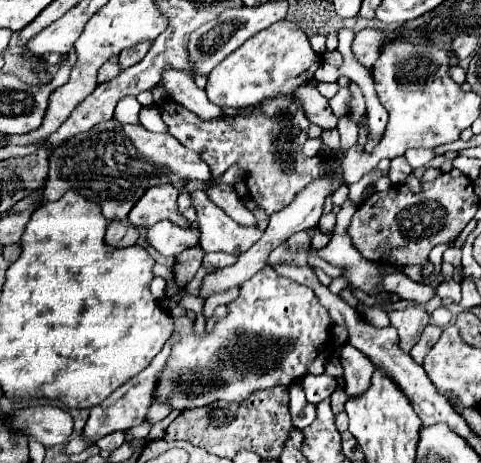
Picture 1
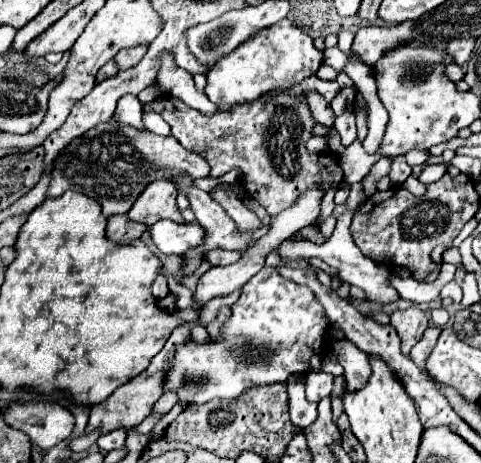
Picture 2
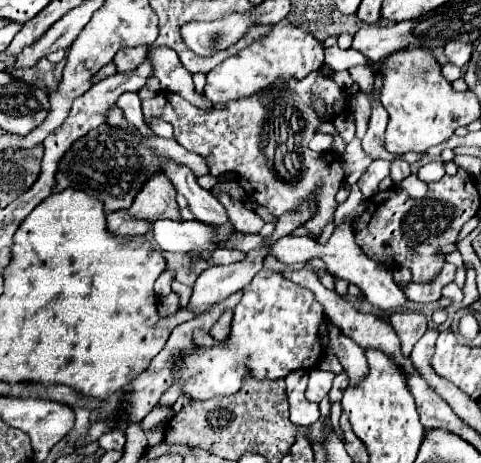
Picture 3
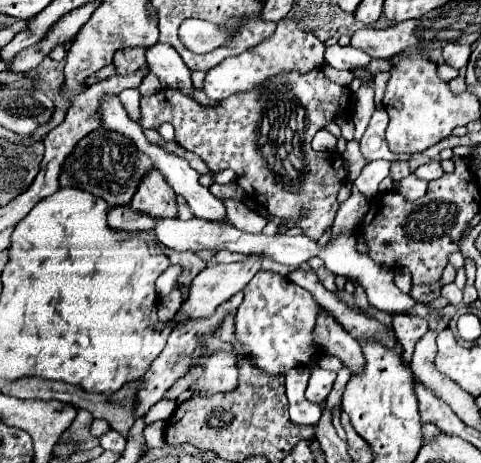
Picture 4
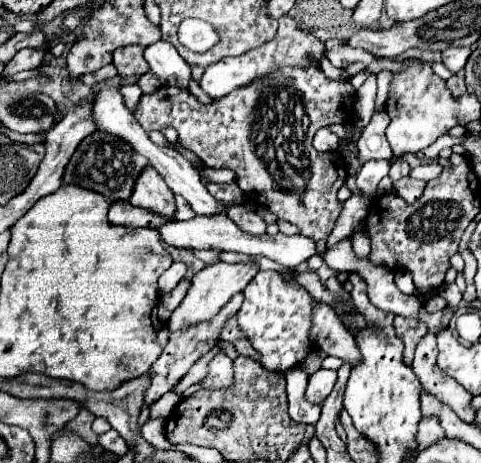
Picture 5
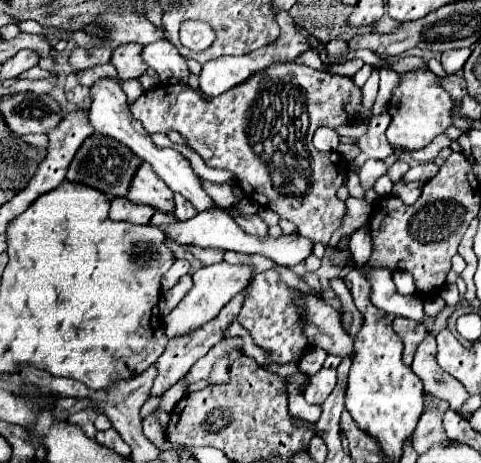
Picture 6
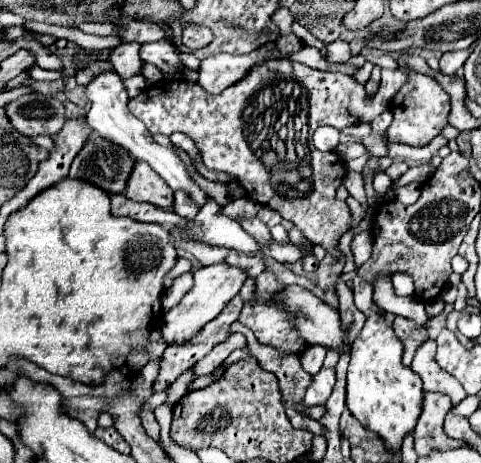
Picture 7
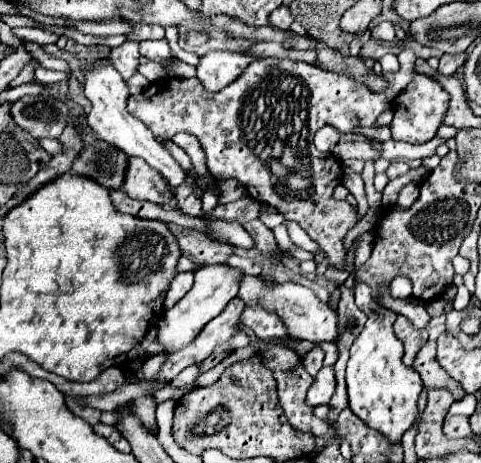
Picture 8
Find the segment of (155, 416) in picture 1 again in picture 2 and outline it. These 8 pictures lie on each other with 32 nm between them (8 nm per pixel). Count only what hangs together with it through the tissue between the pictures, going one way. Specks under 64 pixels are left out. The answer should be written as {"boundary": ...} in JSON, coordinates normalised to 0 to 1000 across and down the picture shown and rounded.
{"boundary":[[[345,847],[345,851],[333,855],[328,868],[320,873],[316,894],[333,894],[333,903],[337,903],[337,898],[345,898],[345,894],[358,886],[362,873],[366,873],[366,847]]]}

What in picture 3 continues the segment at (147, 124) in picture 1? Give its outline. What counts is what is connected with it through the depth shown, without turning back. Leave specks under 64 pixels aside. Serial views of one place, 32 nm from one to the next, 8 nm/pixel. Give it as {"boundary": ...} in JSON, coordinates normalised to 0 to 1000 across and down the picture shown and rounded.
{"boundary":[[[320,255],[320,259],[312,259],[308,276],[312,276],[320,289],[328,289],[328,294],[341,294],[341,298],[358,298],[358,272],[353,272],[349,263],[333,259],[333,255]]]}

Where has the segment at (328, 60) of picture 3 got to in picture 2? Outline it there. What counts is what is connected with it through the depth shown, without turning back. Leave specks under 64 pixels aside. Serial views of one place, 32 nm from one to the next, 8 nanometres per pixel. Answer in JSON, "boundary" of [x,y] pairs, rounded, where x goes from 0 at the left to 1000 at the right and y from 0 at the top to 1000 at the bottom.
{"boundary":[[[701,99],[682,106],[678,104],[672,117],[672,134],[705,153],[709,153],[723,134],[753,134],[740,114],[730,112],[728,121],[723,121],[707,110]]]}

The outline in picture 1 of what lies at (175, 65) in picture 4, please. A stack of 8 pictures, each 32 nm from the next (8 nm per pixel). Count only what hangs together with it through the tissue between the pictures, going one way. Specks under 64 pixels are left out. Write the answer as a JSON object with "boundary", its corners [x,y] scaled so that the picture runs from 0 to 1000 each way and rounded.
{"boundary":[[[349,151],[341,156],[341,173],[337,186],[345,190],[349,207],[378,225],[387,238],[403,242],[412,255],[420,259],[449,259],[466,251],[466,238],[441,220],[432,220],[428,199],[416,194],[399,168],[391,168],[391,160],[383,151]]]}

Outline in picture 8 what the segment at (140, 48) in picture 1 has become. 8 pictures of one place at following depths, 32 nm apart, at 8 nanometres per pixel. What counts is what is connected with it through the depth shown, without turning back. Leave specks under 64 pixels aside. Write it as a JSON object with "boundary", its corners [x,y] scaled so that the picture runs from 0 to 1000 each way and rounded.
{"boundary":[[[258,91],[254,99],[237,104],[225,121],[237,138],[237,147],[249,156],[249,164],[258,173],[266,173],[270,164],[279,164],[287,156],[287,91]]]}

